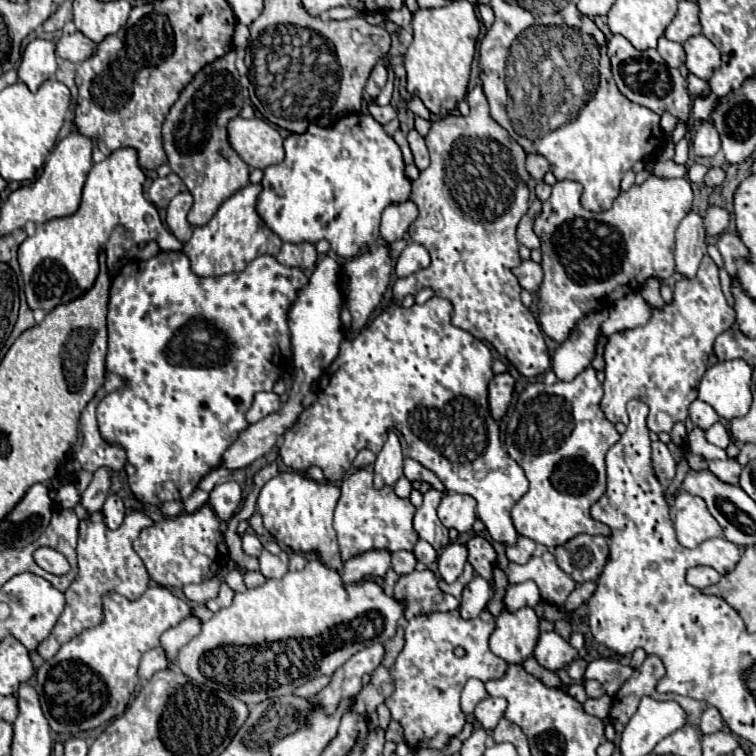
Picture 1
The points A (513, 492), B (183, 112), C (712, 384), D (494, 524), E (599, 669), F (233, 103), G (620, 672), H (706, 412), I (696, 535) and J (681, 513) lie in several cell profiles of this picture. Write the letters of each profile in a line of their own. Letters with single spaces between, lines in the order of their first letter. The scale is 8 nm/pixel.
A D
B F
C
E G
H
I J

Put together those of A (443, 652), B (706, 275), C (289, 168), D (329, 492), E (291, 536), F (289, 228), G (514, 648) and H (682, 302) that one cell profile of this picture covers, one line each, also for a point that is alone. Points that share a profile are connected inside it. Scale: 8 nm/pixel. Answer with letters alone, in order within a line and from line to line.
A
B H
C F
D E
G

